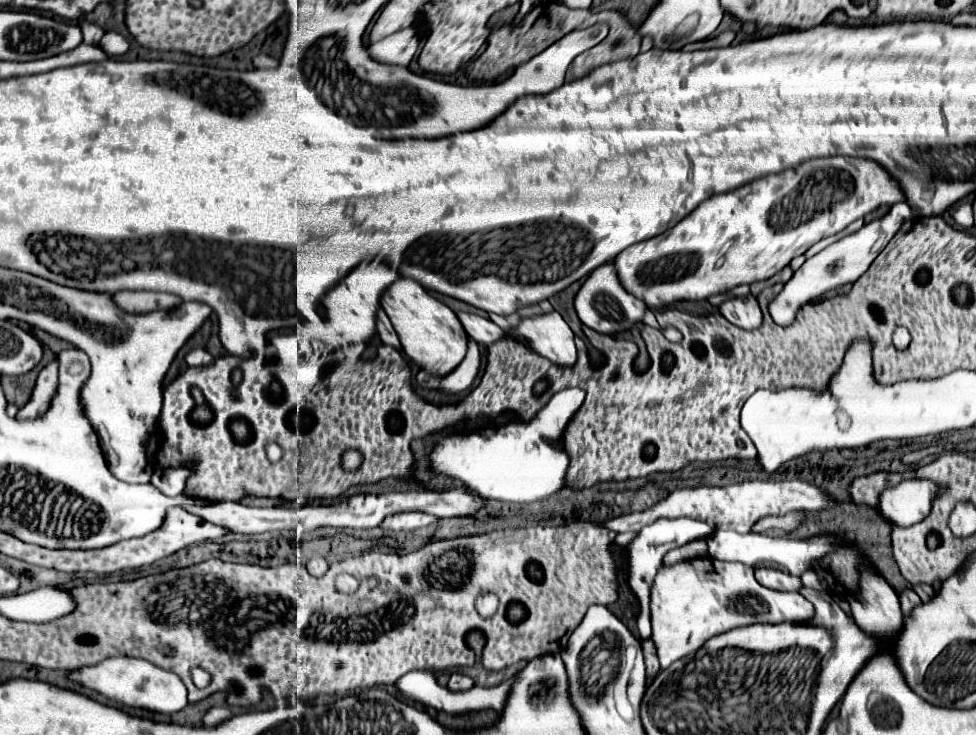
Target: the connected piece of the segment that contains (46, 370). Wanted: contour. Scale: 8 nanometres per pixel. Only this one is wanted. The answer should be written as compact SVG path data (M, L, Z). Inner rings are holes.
M57 358L51 360L47 366L43 366L43 370L39 372L39 380L37 386L33 390L31 400L21 408L23 414L27 414L27 418L33 418L37 414L43 414L49 408L49 402L55 394L57 388Z

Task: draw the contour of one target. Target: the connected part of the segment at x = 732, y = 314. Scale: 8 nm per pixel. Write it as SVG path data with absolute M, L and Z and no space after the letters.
M753 294L749 296L743 296L743 298L731 298L731 300L725 300L721 306L719 306L719 312L735 326L739 328L745 328L745 330L755 330L761 326L761 320L763 320L763 314L761 314L761 308L757 304L757 298Z

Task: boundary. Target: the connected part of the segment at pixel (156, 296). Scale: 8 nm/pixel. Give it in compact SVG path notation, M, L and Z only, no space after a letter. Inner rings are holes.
M123 290L111 296L111 300L123 308L129 314L147 314L155 310L171 310L173 306L179 306L183 300L173 294L163 292L131 292Z

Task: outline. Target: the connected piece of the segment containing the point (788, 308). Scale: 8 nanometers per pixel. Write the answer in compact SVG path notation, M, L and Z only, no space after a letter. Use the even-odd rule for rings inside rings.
M899 202L883 218L865 224L859 232L849 234L849 236L833 242L831 246L827 246L819 254L807 258L803 262L803 266L797 268L793 272L793 276L783 284L783 290L775 296L775 300L769 304L769 313L773 316L773 320L780 326L788 326L795 319L799 306L821 296L821 292L833 290L833 288L843 286L843 284L853 284L859 276L863 276L867 272L871 262L877 258L877 254L885 248L885 244L897 234L901 224L909 218L913 218L911 208L905 202Z

